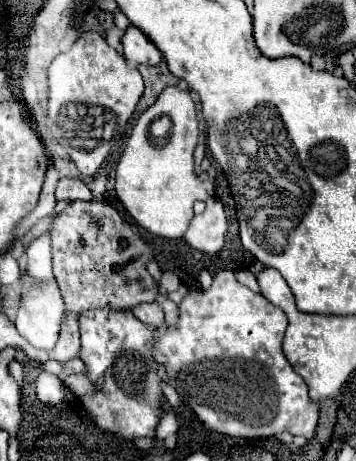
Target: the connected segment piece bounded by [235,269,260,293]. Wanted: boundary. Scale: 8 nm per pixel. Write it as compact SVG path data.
M238 269L235 271L237 280L242 282L245 286L254 292L260 292L256 276L248 269Z

